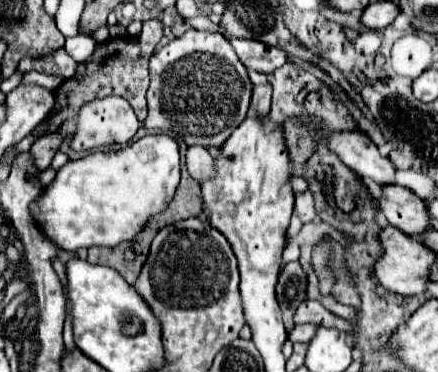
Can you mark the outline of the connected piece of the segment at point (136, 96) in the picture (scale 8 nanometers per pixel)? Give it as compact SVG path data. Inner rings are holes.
M147 20L143 26L143 32L135 38L133 36L129 40L111 38L105 44L97 44L91 58L77 66L75 76L71 80L65 80L55 90L55 106L41 122L45 126L43 134L55 134L55 132L61 134L61 128L65 128L65 112L77 112L85 102L91 102L95 98L105 98L105 96L125 98L133 106L139 122L143 122L147 116L147 104L145 104L145 92L149 86L147 62L153 56L155 46L161 40L161 36L163 36L163 24L159 20ZM109 58L111 58L111 62L109 62ZM109 64L111 64L111 68L109 68Z

